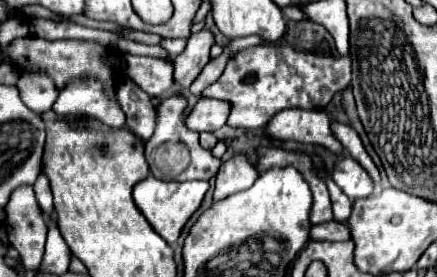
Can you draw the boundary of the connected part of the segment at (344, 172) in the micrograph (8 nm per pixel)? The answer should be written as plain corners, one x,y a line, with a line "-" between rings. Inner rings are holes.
345,156
333,168
331,178
349,196
349,200
367,198
373,192
373,182
369,180
369,174
351,156

